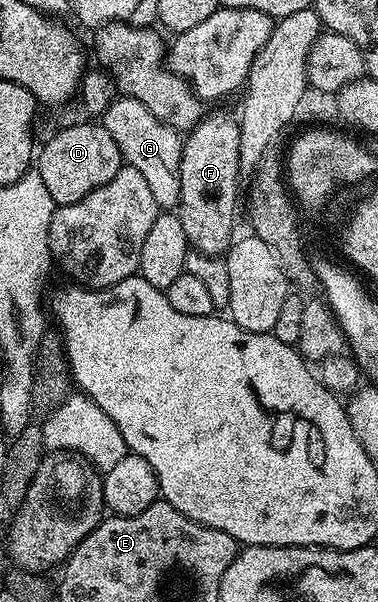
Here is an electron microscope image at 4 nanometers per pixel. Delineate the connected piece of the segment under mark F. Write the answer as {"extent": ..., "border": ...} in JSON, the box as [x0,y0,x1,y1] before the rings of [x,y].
{"extent":[175,112,241,256],"border":[[[209,112],[188,131],[188,134],[181,148],[181,201],[175,213],[181,219],[183,232],[187,232],[187,240],[192,249],[204,254],[221,256],[235,241],[233,217],[237,214],[237,178],[239,179],[241,171],[239,160],[241,128],[236,117],[228,118],[225,114]]]}

